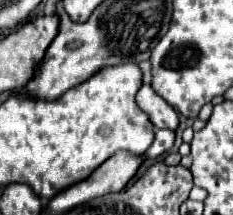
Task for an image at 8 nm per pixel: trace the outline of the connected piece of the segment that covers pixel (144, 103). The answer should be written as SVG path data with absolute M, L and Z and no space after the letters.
M143 86L137 92L137 104L149 116L149 120L153 122L155 128L177 130L177 126L179 126L177 112L151 86Z

